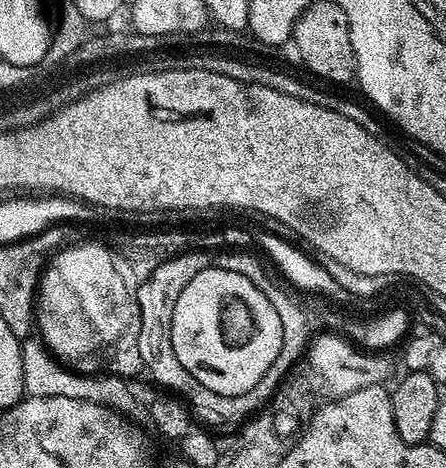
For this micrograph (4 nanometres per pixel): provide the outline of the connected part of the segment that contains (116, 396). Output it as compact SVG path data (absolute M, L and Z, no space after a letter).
M35 337L22 340L21 346L23 349L23 389L27 395L73 397L90 403L102 403L104 407L111 408L112 411L136 424L148 422L146 405L140 401L136 388L134 386L131 388L125 380L118 379L115 375L78 375L75 371L66 371L63 368L66 366Z

